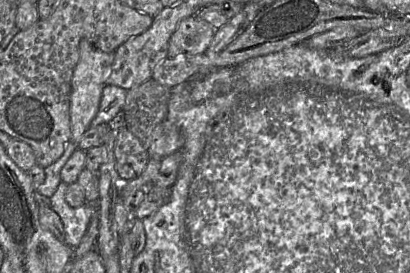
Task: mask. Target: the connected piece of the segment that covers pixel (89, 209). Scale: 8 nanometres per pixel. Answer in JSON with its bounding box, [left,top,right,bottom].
[49,182,97,249]

